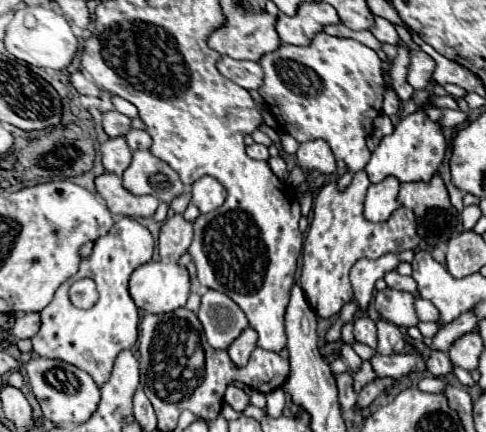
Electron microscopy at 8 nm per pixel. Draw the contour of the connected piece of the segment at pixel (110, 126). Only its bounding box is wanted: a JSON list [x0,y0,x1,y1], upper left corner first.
[103,110,131,138]

